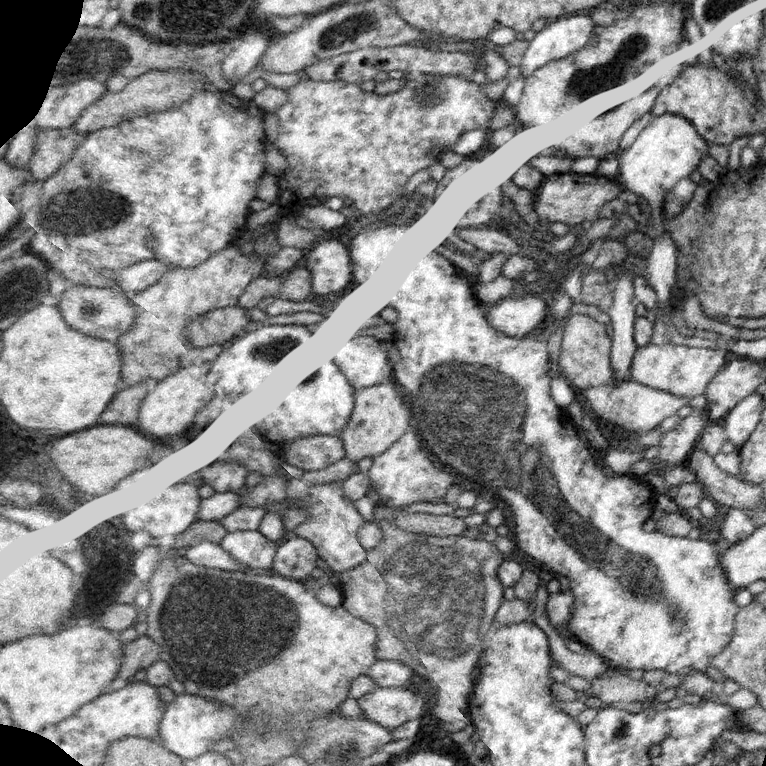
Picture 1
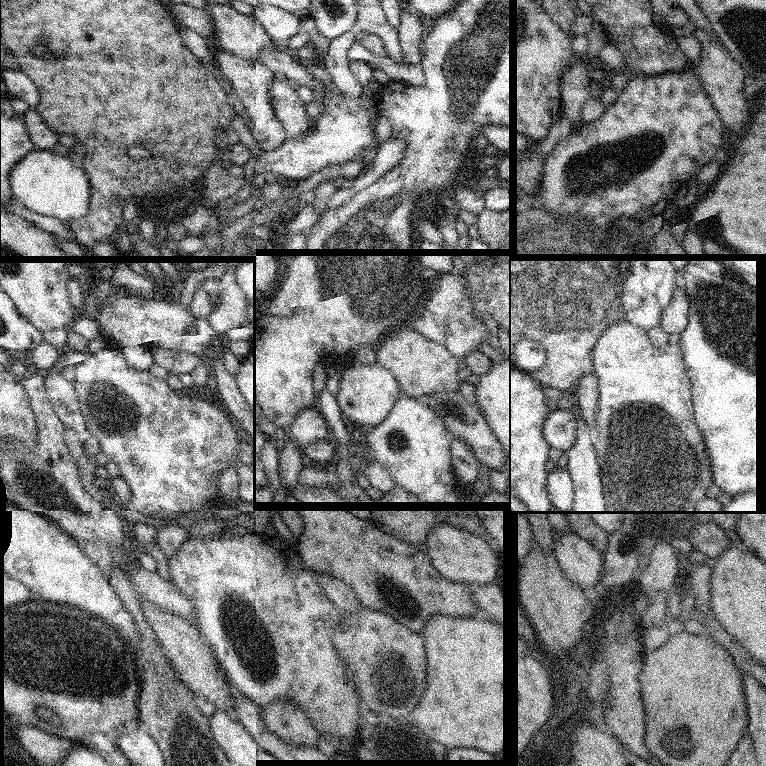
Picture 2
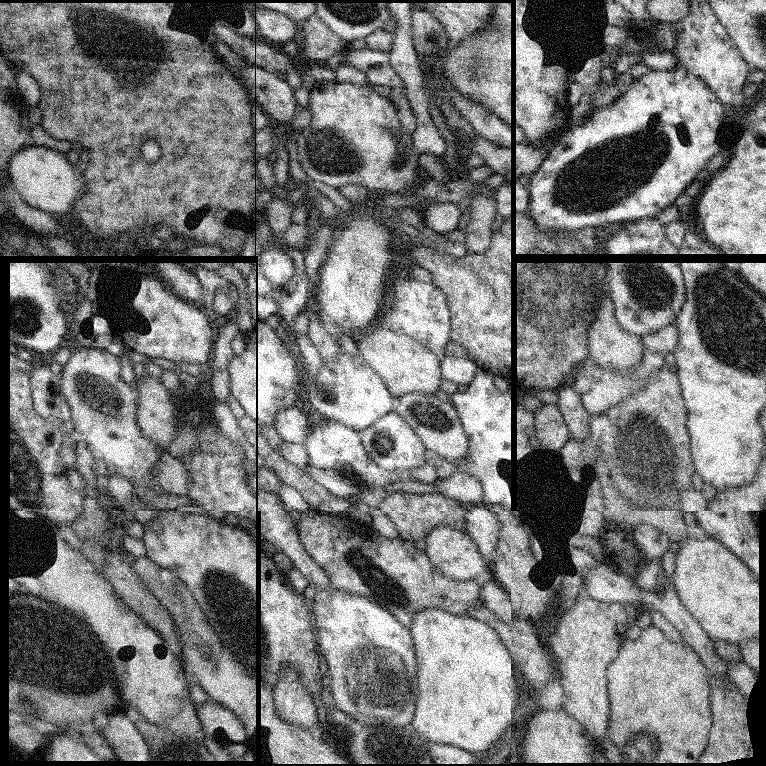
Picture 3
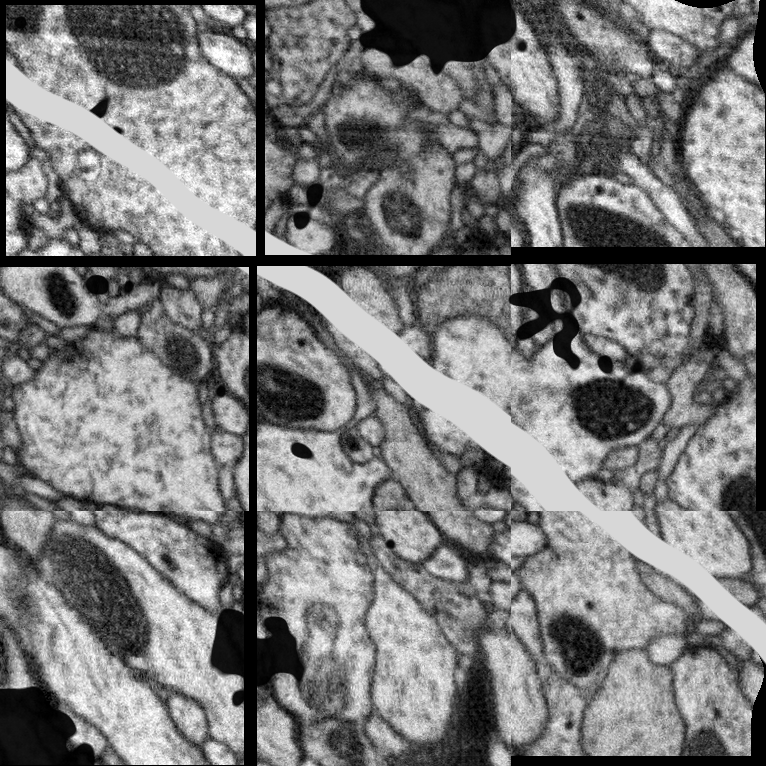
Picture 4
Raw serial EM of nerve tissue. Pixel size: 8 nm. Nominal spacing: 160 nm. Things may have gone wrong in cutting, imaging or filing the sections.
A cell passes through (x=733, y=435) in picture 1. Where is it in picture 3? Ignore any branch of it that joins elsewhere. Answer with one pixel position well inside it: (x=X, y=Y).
(x=273, y=26)

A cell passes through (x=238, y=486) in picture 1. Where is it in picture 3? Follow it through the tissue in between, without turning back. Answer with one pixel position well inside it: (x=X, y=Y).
(x=481, y=524)

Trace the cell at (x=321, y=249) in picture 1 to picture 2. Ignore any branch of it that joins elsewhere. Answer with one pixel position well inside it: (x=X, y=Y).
(x=309, y=426)

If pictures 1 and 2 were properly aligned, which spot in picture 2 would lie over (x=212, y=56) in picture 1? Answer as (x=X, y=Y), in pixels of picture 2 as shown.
(x=153, y=630)

